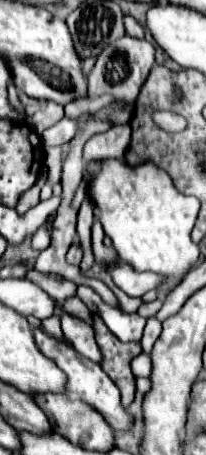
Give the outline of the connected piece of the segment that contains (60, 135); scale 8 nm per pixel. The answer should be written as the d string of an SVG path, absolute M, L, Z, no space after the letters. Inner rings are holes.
M61 118L55 126L47 128L43 134L43 144L45 146L61 146L65 142L71 142L75 138L79 130L79 122L77 120L69 120L69 118Z

